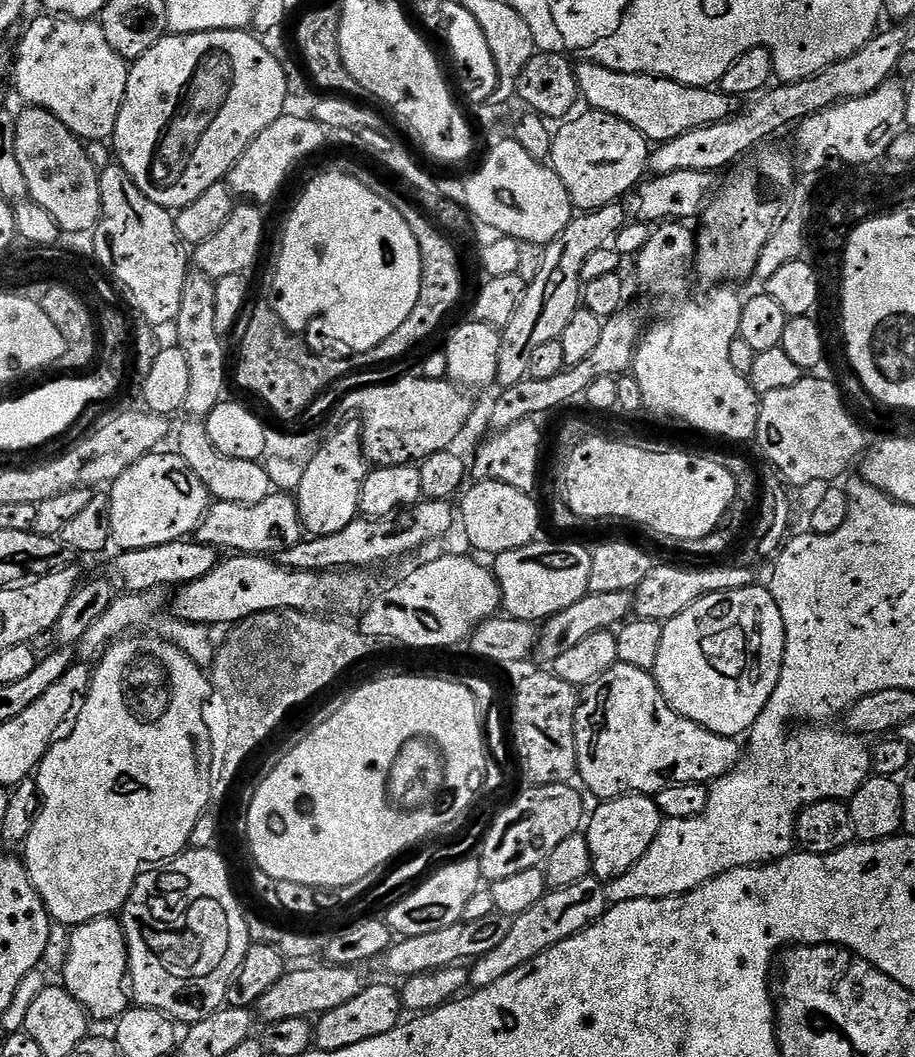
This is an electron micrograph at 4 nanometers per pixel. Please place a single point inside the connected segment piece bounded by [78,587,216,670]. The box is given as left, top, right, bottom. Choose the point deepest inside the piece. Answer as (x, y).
(145, 612)

